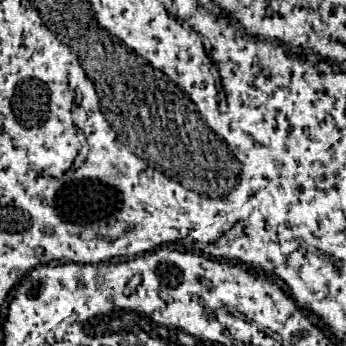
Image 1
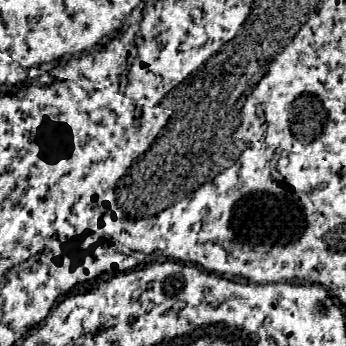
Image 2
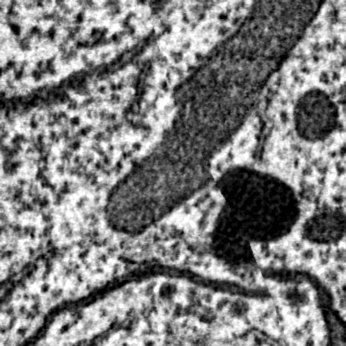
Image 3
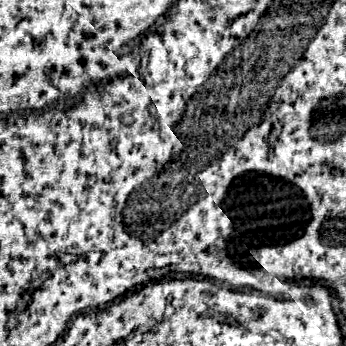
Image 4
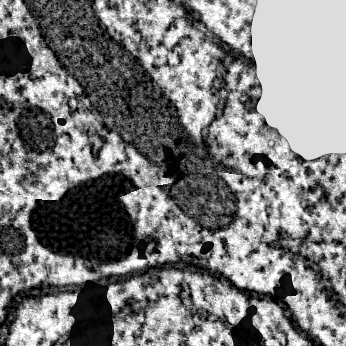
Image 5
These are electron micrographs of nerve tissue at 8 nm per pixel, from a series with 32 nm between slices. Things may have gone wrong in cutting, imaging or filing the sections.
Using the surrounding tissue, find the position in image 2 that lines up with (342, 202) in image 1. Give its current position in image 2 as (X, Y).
(0, 213)

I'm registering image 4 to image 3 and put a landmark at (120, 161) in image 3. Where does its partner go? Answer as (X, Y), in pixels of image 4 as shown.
(137, 164)

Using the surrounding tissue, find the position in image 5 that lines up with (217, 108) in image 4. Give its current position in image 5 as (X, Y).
(147, 112)

